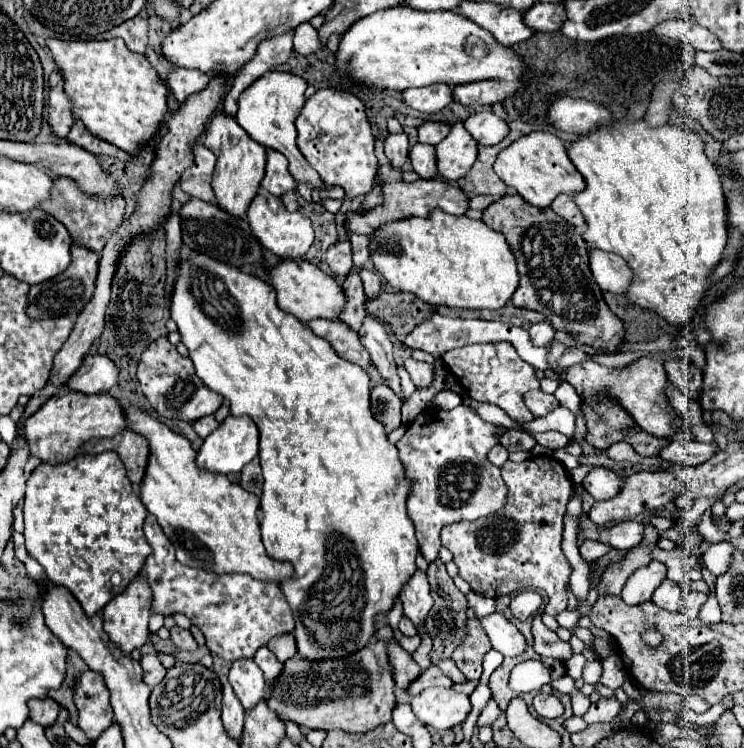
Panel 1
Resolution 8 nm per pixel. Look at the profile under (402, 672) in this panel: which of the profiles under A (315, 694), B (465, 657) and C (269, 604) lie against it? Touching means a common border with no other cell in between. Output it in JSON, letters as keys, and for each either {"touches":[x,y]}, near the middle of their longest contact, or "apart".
{"A":{"touches":[393,671]},"B":"apart","C":"apart"}

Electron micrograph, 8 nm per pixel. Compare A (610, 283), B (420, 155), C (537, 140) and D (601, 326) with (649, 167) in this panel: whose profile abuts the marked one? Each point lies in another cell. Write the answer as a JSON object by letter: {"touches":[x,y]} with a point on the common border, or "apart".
{"A":{"touches":[624,261]},"B":"apart","C":{"touches":[576,169]},"D":{"touches":[583,239]}}

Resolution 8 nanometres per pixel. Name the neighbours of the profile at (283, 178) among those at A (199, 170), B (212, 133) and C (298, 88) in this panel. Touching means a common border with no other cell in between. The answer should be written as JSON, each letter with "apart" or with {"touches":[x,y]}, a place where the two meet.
{"A":"apart","B":{"touches":[264,168]},"C":{"touches":[287,162]}}

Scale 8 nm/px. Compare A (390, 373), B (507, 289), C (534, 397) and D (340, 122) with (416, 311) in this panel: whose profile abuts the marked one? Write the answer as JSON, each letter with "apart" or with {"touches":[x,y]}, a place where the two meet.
{"A":{"touches":[379,320]},"B":{"touches":[414,295]},"C":"apart","D":"apart"}

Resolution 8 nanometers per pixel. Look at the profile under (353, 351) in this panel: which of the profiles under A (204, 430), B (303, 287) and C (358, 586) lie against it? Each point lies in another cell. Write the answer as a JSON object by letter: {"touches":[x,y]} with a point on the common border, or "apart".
{"A":"apart","B":{"touches":[321,318]},"C":{"touches":[332,347]}}

